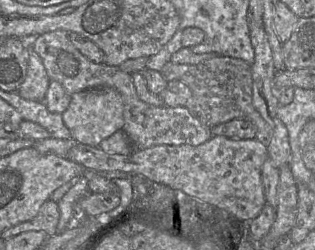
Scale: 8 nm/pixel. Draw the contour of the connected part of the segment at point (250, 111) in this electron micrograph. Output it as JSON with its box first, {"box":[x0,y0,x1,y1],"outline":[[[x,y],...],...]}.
{"box":[160,55,272,147],"outline":[[[218,55],[198,64],[167,62],[160,72],[167,82],[178,80],[191,89],[192,95],[185,107],[203,124],[212,128],[232,119],[249,120],[256,127],[255,138],[268,147],[272,128],[253,105],[251,64],[239,58]]]}

